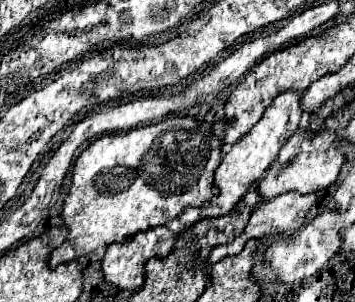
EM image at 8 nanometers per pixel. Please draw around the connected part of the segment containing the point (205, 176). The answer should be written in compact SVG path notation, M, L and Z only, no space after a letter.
M175 117L165 119L155 125L133 129L121 135L107 135L93 141L81 155L75 159L69 197L61 209L61 221L67 227L67 239L55 247L49 255L49 267L69 263L77 257L87 255L97 247L107 247L123 237L129 237L151 227L167 225L187 207L201 207L217 191L213 189L213 173L221 163L221 137L225 125L215 119L193 119L193 117Z

